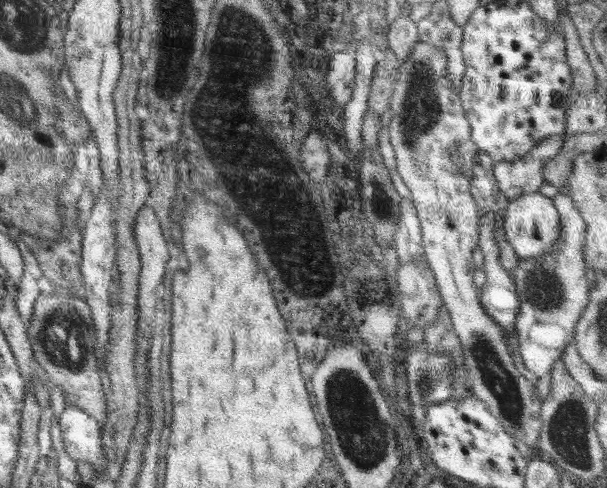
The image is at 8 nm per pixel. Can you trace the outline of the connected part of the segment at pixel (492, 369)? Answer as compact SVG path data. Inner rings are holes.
M418 40L409 57L400 65L395 87L389 101L392 120L388 126L390 142L393 146L397 170L400 178L410 191L412 205L420 221L424 257L439 288L444 307L449 312L454 333L460 340L464 363L468 367L471 390L475 397L486 404L487 409L497 418L500 426L511 437L523 442L537 451L537 440L542 428L541 400L537 388L516 368L507 345L505 330L490 317L479 299L479 289L472 282L475 268L472 250L477 246L479 208L469 189L474 157L480 151L472 142L472 128L466 118L458 92L451 89L450 79L446 77L448 59L442 48Z

